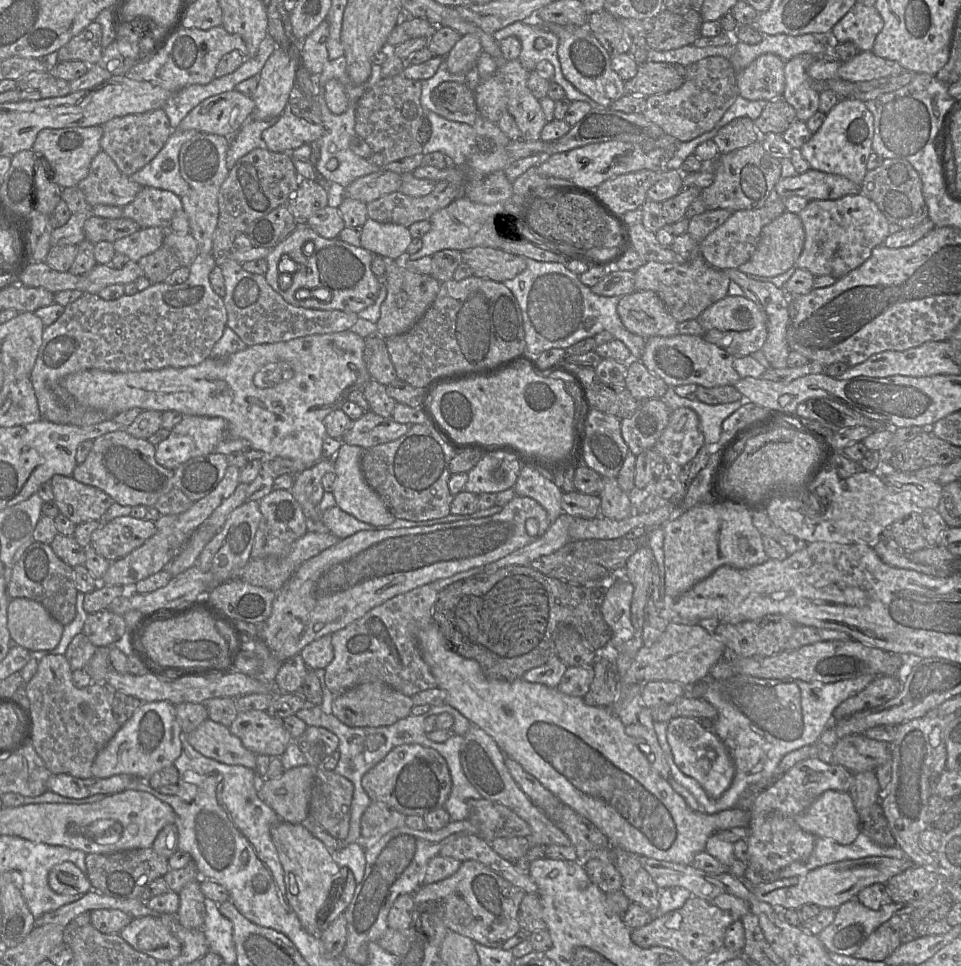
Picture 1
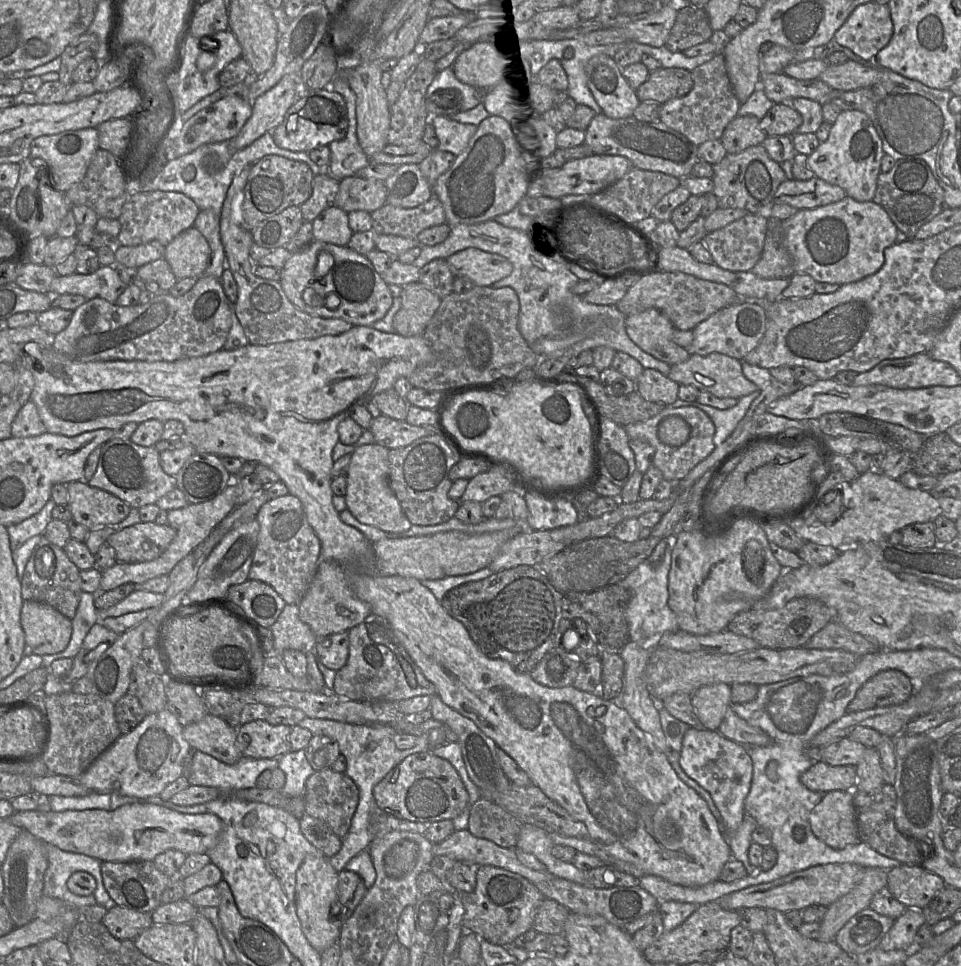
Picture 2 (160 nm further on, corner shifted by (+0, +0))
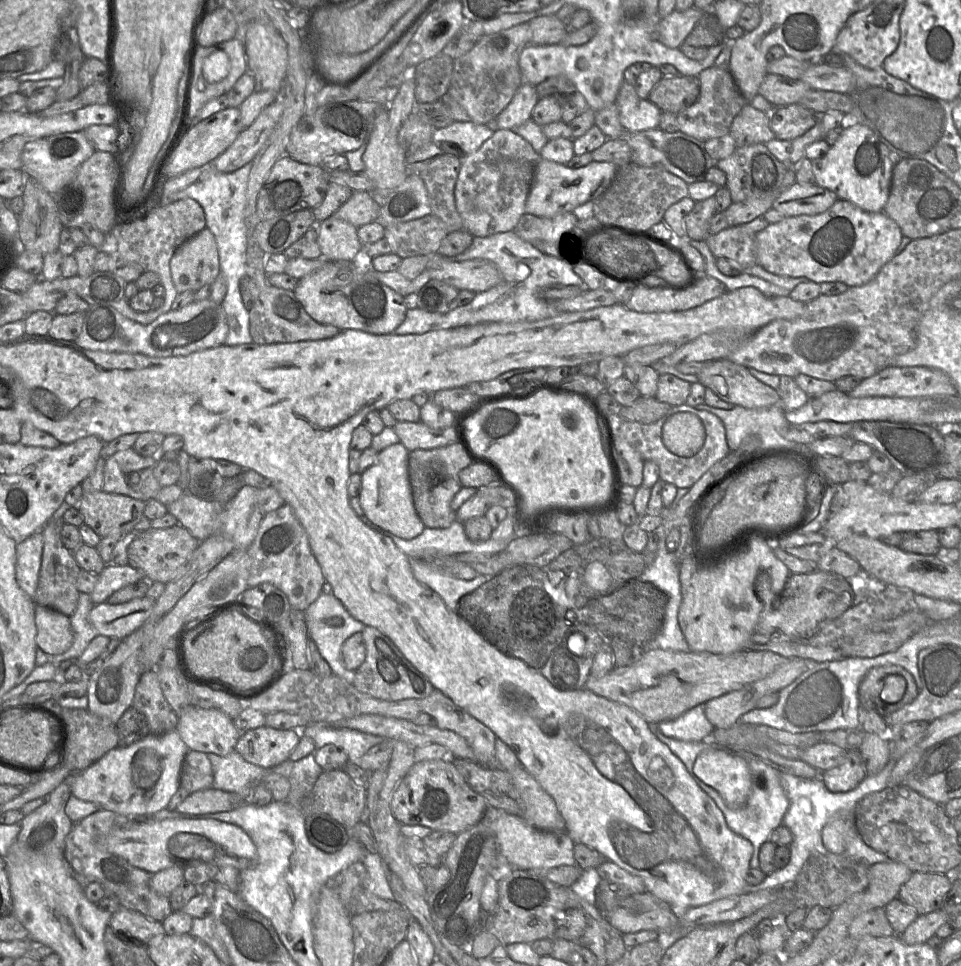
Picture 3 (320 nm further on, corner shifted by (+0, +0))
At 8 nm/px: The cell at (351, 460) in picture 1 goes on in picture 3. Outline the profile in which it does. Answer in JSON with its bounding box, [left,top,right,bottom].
[358,443,425,540]

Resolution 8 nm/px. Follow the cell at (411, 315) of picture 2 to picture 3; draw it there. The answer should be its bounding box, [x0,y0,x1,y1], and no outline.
[293,260,407,334]

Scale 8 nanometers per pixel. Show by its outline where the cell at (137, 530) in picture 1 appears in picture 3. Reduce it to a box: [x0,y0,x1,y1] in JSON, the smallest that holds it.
[128,524,200,584]

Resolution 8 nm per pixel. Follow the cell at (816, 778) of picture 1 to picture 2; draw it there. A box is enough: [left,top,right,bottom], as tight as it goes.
[800,760,857,791]

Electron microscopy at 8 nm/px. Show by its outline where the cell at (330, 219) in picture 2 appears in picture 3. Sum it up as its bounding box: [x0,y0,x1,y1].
[316,215,363,260]

